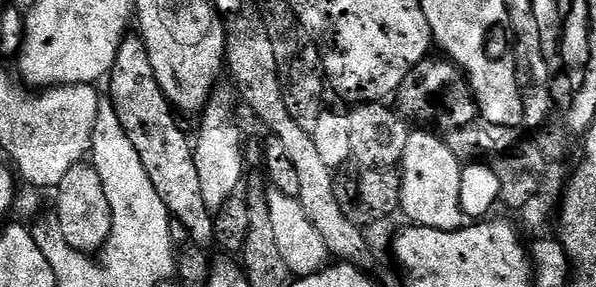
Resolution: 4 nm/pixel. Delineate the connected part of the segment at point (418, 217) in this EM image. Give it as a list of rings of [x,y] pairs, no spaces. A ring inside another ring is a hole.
[[[431,131],[412,132],[409,143],[405,143],[405,155],[401,162],[402,185],[399,195],[399,209],[408,217],[412,226],[424,225],[437,231],[453,231],[461,229],[465,224],[463,208],[461,207],[461,175],[464,162],[449,151],[446,140],[442,136]]]

